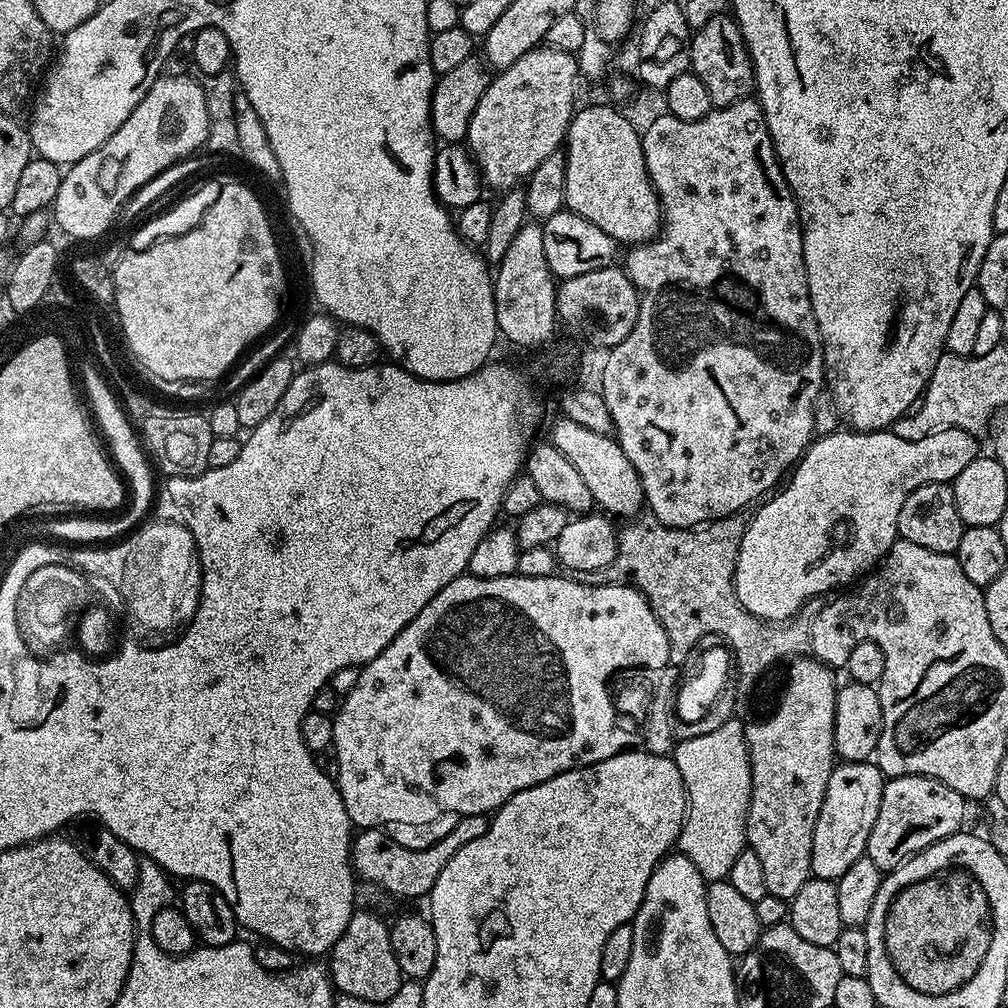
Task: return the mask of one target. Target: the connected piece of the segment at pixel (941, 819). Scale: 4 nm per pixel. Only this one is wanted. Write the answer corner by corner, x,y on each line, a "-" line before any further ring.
893,776
882,790
882,806
878,806
878,818
874,821
874,830
870,830
866,854
881,870
894,869
914,854
926,850
934,842
961,831
965,827
964,807
964,796
950,790
950,786
942,782
931,780
928,776

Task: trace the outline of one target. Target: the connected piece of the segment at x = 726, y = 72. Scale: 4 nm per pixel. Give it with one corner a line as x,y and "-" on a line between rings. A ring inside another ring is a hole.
713,14
708,21
695,29
690,49
690,71
706,86
713,105
725,108
745,99
753,91
756,79
752,69
752,60
748,56
748,47
742,30
731,15

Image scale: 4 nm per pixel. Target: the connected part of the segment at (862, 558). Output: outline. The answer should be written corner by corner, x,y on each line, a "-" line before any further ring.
943,428
917,440
898,438
894,430
843,431
832,432
821,440
820,437
813,439
796,461
783,487
769,495
755,509
756,517
747,521
736,555
734,586
740,605
760,620
787,622
808,601
823,597
823,592
843,589
871,572
898,539
898,513
902,502
906,502
918,486
956,480
982,452
976,441
979,439
973,433
957,428

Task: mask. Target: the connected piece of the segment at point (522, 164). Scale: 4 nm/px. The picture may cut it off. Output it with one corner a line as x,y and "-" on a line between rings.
541,46
531,48
514,66
497,71
489,79
486,94
474,108
474,118
470,118
466,147
476,161
481,181
492,188
511,190
523,185
550,154
561,151
568,135
568,123
572,121
576,104
576,80
581,79
580,65
571,52

